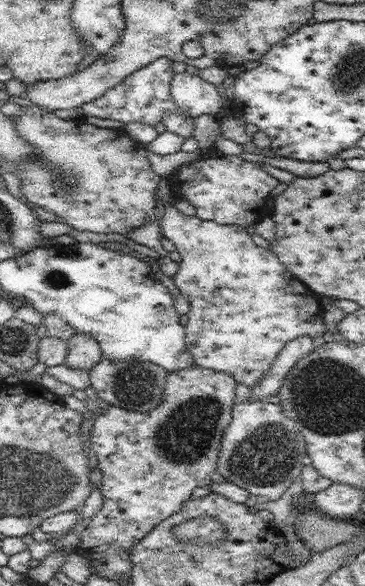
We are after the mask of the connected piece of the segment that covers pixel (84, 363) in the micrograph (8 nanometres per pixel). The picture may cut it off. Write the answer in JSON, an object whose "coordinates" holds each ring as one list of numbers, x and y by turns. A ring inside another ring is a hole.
{"coordinates":[[77,332,71,340,69,340,69,358,67,358,67,366,77,368,77,370,91,370,101,362,101,348,97,344,97,340,93,340,91,336,85,336,85,332]]}

